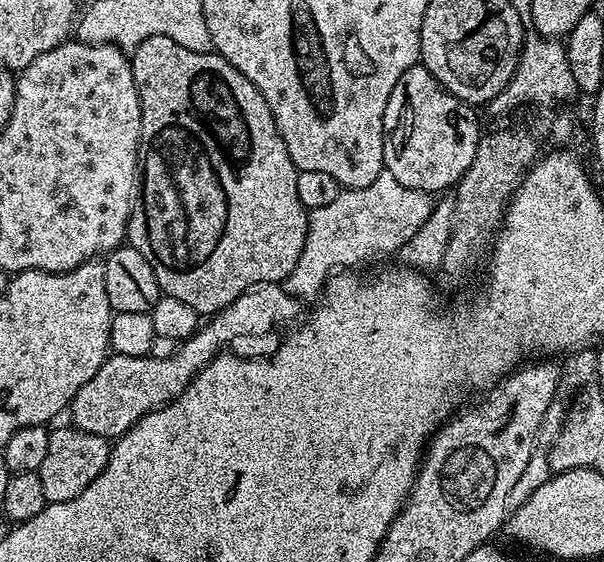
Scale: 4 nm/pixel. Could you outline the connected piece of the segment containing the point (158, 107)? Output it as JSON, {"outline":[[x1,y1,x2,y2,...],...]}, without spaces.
{"outline":[[156,35,147,37,133,52,131,52,135,89,139,93,141,106,141,132,139,133,139,149,137,150,137,165,139,168,139,190,133,201,133,208,129,214,129,229,127,232,128,246,139,249,151,269,155,269,155,281,159,281,164,294,175,297,191,305,198,316,212,317,221,311,231,301,235,301,245,291,257,287,261,283,281,283,291,273,299,261,299,255,304,249,304,242,308,233,309,212,303,201,299,201,295,181,297,167,291,161,291,153,287,153,287,145,275,125,275,117,263,101,263,93,235,69,222,55,213,51,207,53,191,53,183,49,171,37]]}

